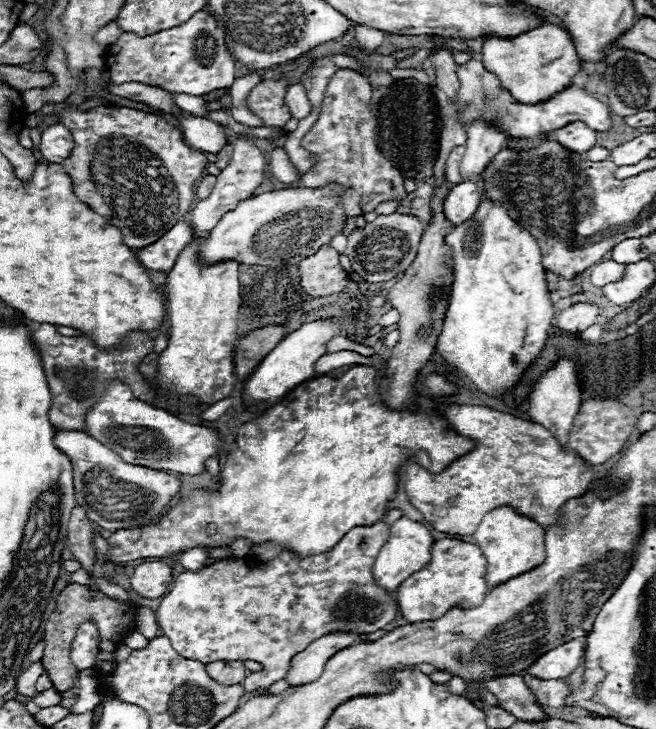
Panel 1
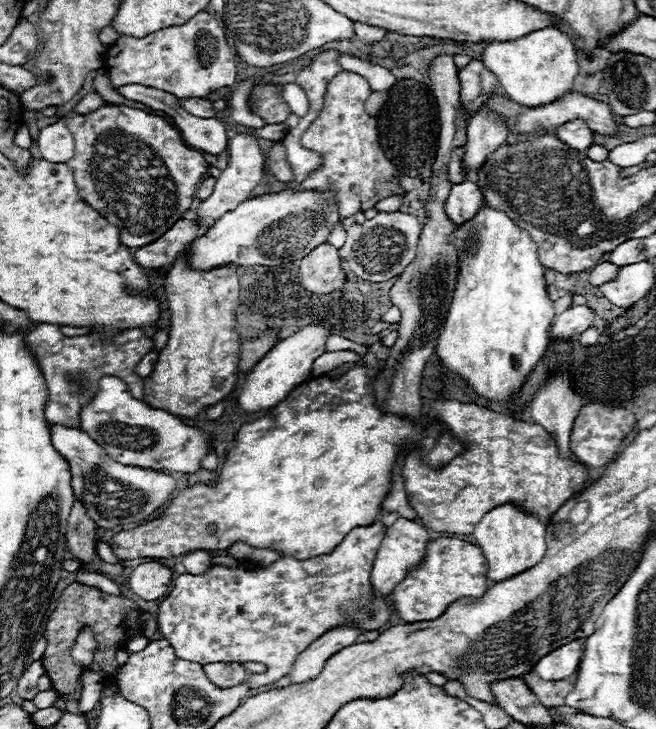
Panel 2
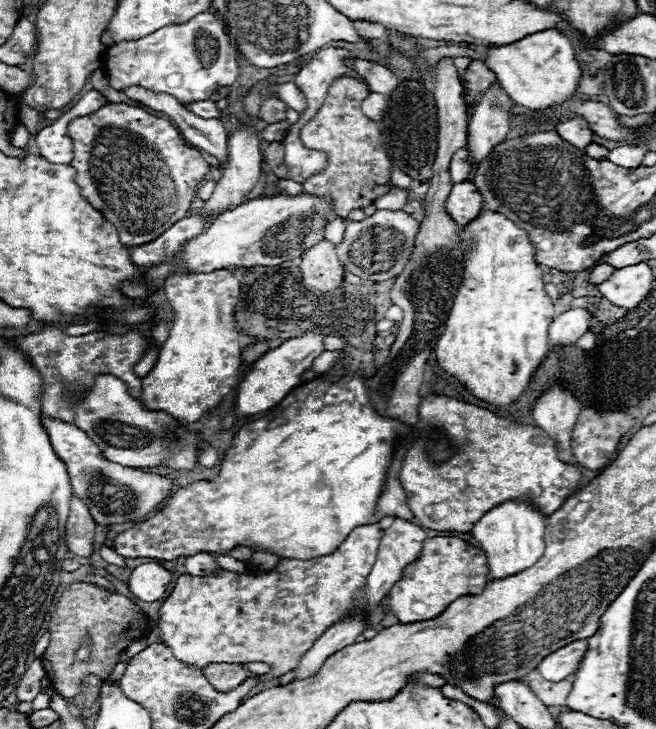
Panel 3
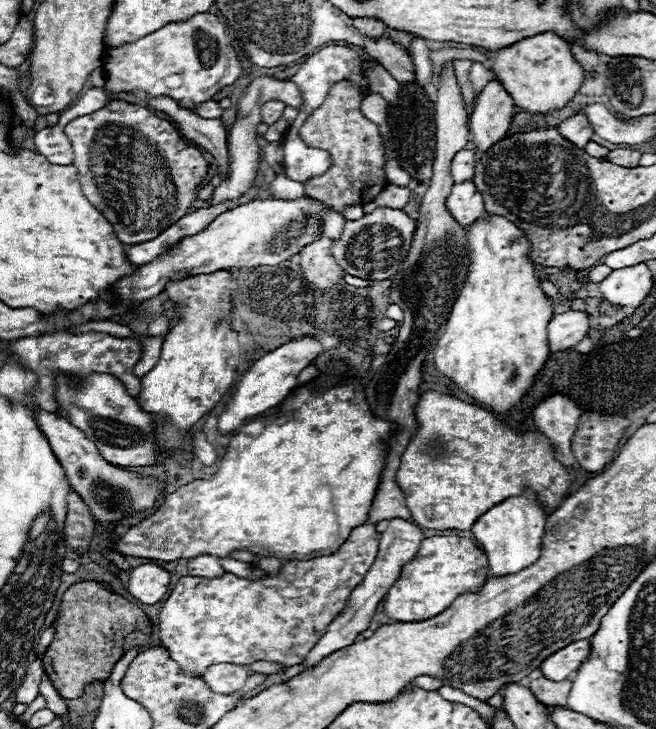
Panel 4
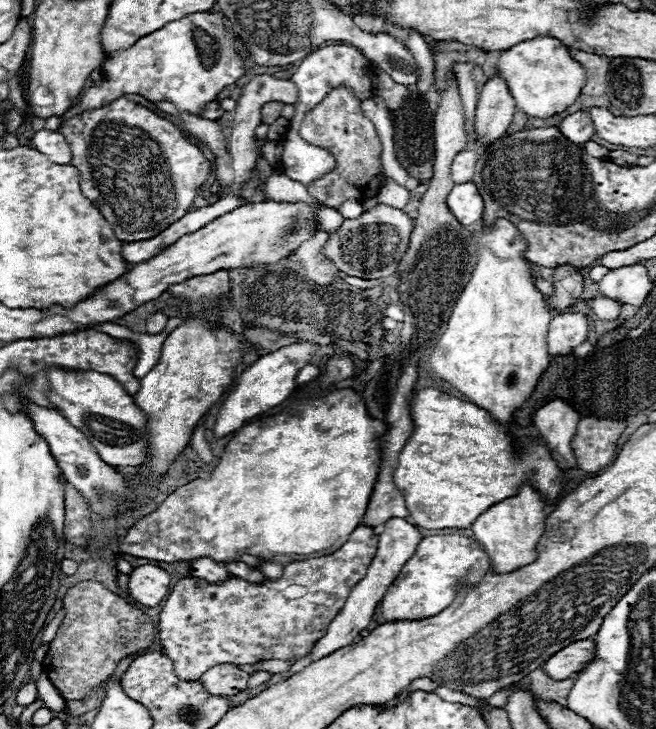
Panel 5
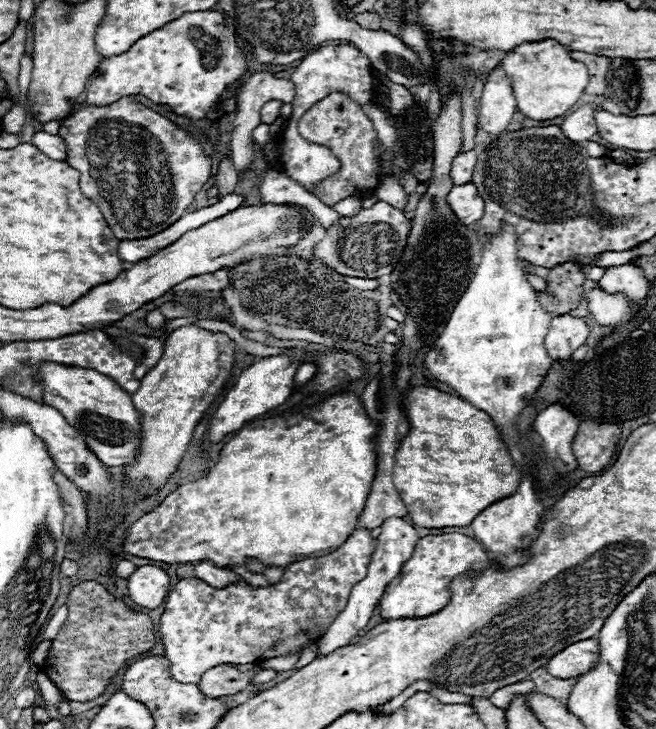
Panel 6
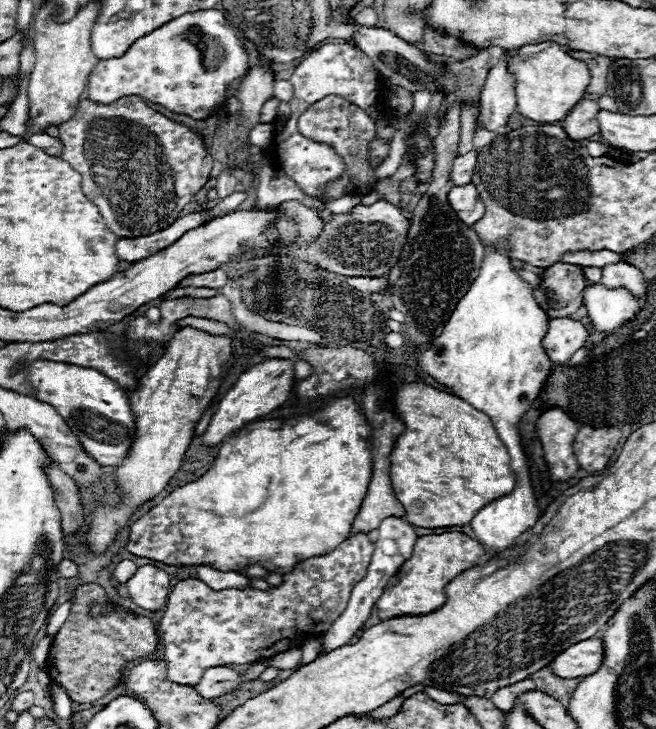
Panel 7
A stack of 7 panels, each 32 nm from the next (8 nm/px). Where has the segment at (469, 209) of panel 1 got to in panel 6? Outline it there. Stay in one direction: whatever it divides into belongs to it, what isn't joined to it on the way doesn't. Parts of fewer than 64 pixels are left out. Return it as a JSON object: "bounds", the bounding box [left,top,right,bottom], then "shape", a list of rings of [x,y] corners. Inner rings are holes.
{"bounds":[448,182,484,226],"shape":[[[472,182],[454,186],[448,194],[448,206],[456,214],[456,218],[466,226],[478,222],[484,216],[484,200],[480,198]]]}

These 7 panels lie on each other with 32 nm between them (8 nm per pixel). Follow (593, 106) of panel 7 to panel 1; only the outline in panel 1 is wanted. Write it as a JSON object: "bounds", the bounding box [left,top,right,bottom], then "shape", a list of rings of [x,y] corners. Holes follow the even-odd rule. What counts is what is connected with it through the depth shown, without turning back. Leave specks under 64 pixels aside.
{"bounds":[548,122,596,154],"shape":[[[572,122],[562,130],[554,130],[554,134],[550,134],[548,138],[560,142],[566,150],[576,154],[586,154],[596,146],[596,132],[590,130],[584,122]]]}

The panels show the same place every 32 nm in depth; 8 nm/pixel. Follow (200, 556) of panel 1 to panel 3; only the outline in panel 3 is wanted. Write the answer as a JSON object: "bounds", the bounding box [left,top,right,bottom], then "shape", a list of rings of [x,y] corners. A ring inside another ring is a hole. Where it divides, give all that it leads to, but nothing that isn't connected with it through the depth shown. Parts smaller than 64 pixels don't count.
{"bounds":[184,552,218,576],"shape":[[[198,552],[194,556],[188,556],[184,560],[184,566],[190,574],[194,576],[202,576],[202,574],[212,574],[214,570],[218,570],[218,564],[214,562],[214,556],[208,552]]]}

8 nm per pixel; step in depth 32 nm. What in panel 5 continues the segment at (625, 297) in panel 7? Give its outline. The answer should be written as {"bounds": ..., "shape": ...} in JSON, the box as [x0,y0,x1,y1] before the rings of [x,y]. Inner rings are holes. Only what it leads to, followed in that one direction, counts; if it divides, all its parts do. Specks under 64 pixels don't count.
{"bounds":[592,296,622,320],"shape":[[[594,296],[592,310],[600,320],[614,320],[614,318],[618,318],[618,314],[622,310],[622,304],[614,302],[614,300],[606,298],[606,296]]]}

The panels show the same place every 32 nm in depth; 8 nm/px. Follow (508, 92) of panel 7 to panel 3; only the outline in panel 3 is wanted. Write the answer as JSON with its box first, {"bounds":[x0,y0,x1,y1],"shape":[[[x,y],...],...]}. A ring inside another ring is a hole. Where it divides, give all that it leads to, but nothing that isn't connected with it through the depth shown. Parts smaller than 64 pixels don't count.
{"bounds":[468,84,512,166],"shape":[[[494,84],[486,94],[482,94],[482,102],[474,108],[474,114],[468,120],[468,146],[472,166],[478,166],[498,144],[502,144],[510,132],[510,116],[508,106],[512,100],[506,92]]]}

